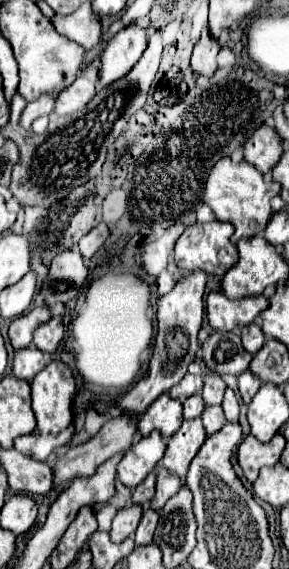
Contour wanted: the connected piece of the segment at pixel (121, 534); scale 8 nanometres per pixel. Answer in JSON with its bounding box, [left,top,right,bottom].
[110,505,142,543]

